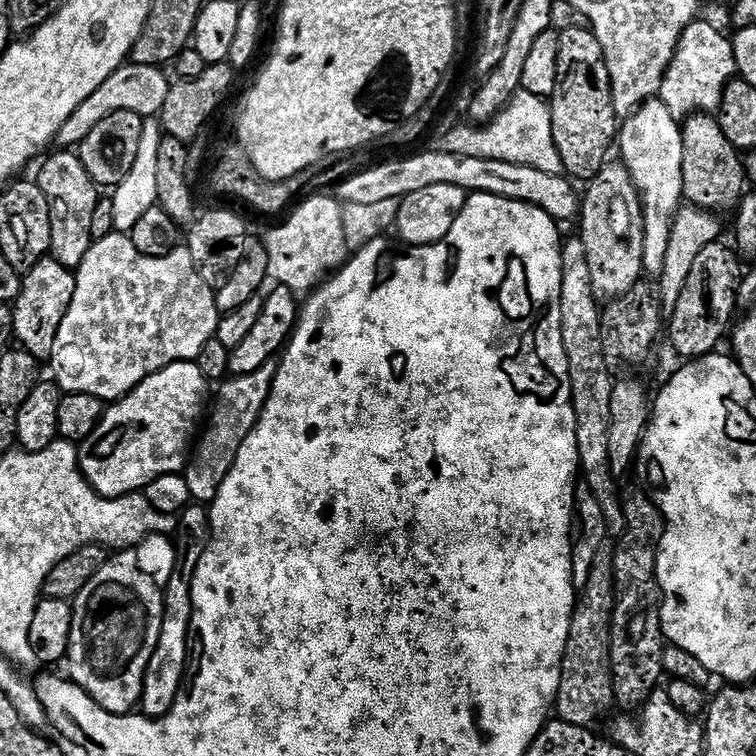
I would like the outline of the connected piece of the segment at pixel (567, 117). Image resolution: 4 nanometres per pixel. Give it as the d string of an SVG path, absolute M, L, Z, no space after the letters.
M574 26L560 33L558 74L560 84L550 97L554 146L558 146L564 172L569 177L577 176L583 182L590 182L609 159L608 147L613 147L618 135L618 117L602 46L587 27Z

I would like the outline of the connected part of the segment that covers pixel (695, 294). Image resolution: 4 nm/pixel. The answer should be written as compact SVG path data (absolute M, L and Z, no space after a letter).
M717 242L706 246L698 258L694 258L694 266L690 266L690 278L686 278L686 286L682 286L682 294L678 294L678 302L670 314L669 322L666 324L666 340L672 343L672 348L680 358L695 358L697 356L711 356L717 351L720 343L725 343L730 329L733 327L734 319L732 315L738 312L736 299L738 298L739 288L742 279L742 260L731 247L724 245L724 242Z

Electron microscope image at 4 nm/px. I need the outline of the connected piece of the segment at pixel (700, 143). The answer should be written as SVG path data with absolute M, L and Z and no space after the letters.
M706 112L689 116L682 124L683 199L693 208L719 213L720 208L735 209L746 195L746 173L741 153L722 130L719 119Z

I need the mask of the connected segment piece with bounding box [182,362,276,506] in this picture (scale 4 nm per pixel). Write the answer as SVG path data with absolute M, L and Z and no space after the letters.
M269 362L250 374L232 376L219 385L220 393L217 396L215 393L211 401L210 411L206 416L206 427L199 433L194 451L182 473L186 486L190 486L190 494L195 503L211 505L222 482L226 482L226 474L230 474L234 458L238 458L238 450L242 450L242 442L246 442L266 406L275 377L276 364Z

